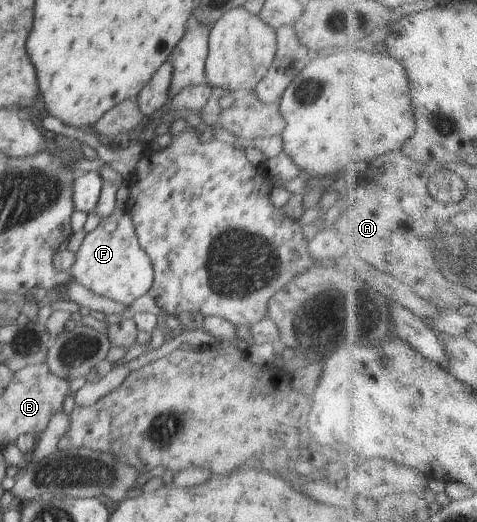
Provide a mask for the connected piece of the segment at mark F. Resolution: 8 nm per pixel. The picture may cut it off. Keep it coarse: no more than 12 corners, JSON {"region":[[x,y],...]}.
{"region":[[115,210],[87,233],[69,272],[130,305],[154,281],[132,218]]}

